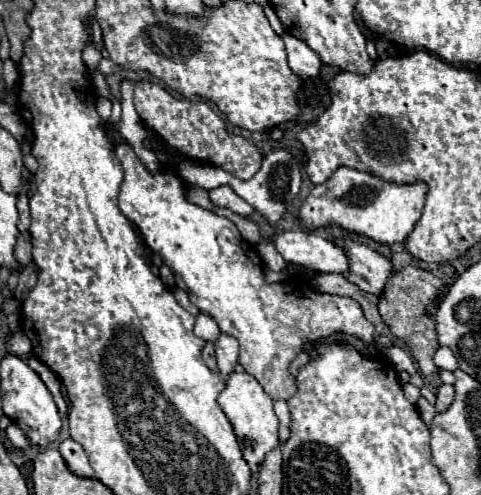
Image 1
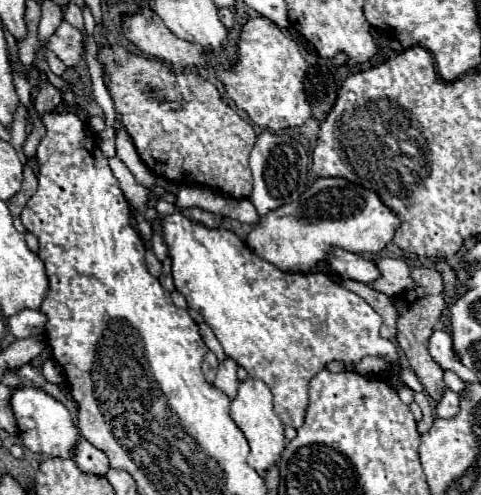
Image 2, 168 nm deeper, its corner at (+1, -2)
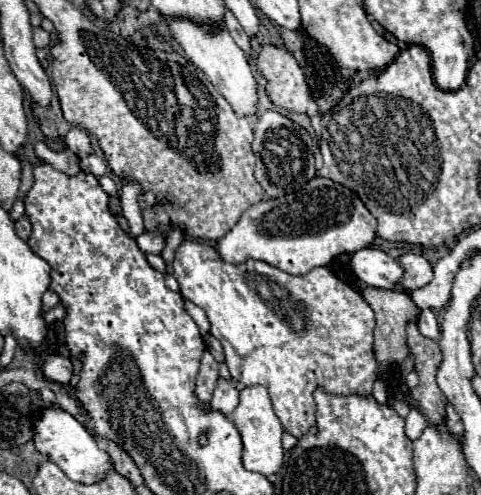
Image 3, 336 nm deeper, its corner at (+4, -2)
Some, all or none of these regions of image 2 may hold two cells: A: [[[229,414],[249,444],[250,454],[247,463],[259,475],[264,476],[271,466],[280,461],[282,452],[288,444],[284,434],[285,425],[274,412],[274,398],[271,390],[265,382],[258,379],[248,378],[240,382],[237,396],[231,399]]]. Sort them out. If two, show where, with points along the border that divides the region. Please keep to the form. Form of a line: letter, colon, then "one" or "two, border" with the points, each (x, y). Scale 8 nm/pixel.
A: one

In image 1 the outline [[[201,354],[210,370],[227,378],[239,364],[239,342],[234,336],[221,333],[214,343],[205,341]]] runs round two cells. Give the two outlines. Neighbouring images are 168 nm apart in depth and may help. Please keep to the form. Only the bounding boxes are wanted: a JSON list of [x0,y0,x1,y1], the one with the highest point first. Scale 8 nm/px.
[[213,333,239,378],[201,341,219,373]]

